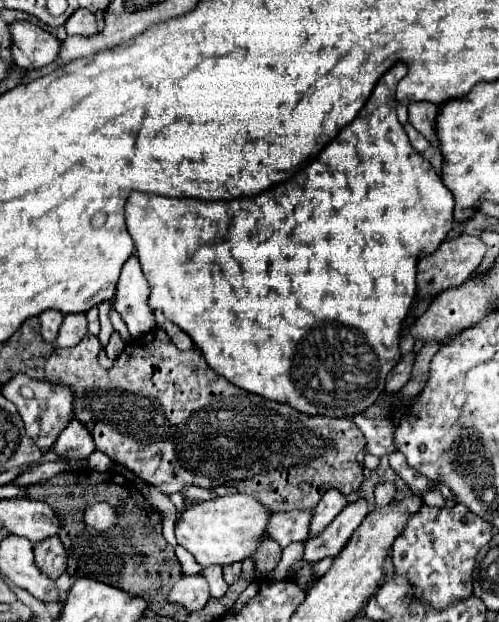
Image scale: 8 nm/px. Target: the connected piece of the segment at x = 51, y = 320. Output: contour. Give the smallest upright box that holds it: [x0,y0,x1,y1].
[40,309,64,343]

